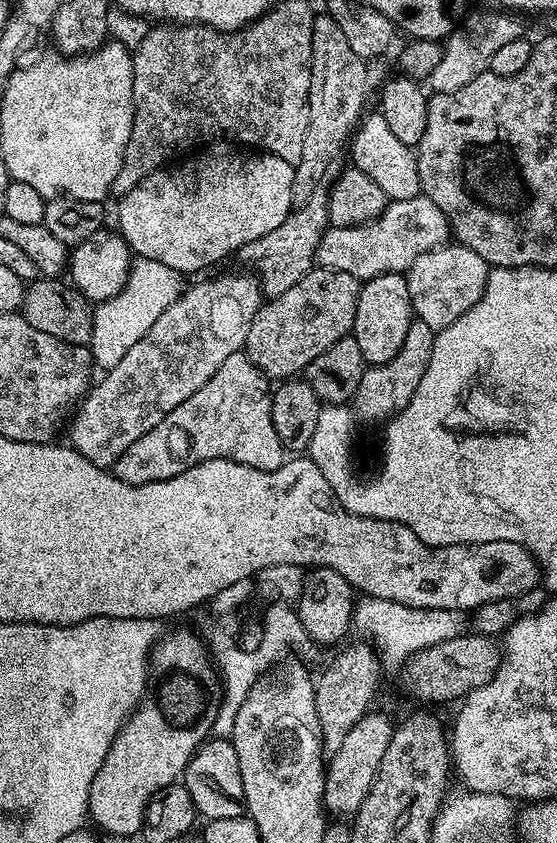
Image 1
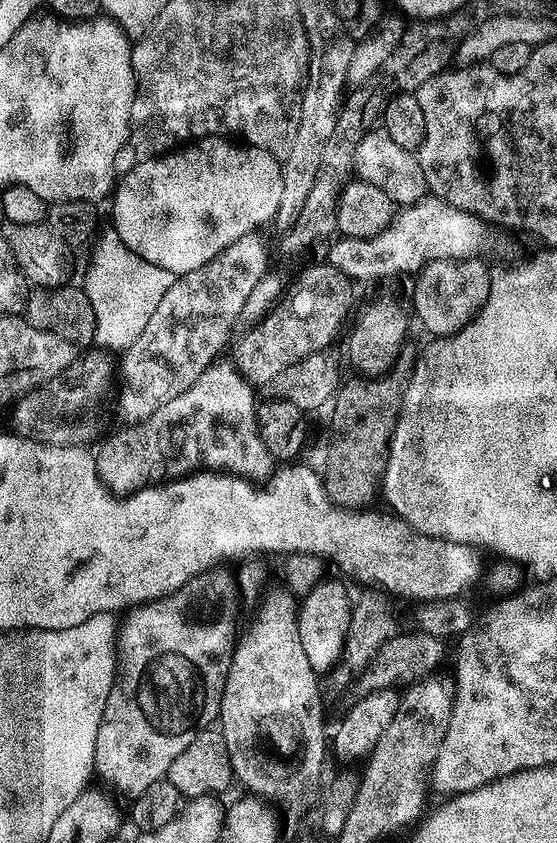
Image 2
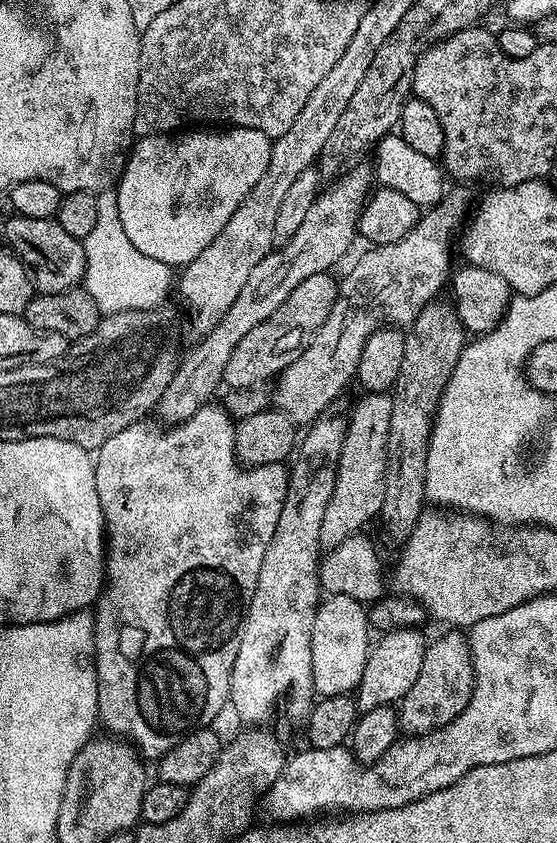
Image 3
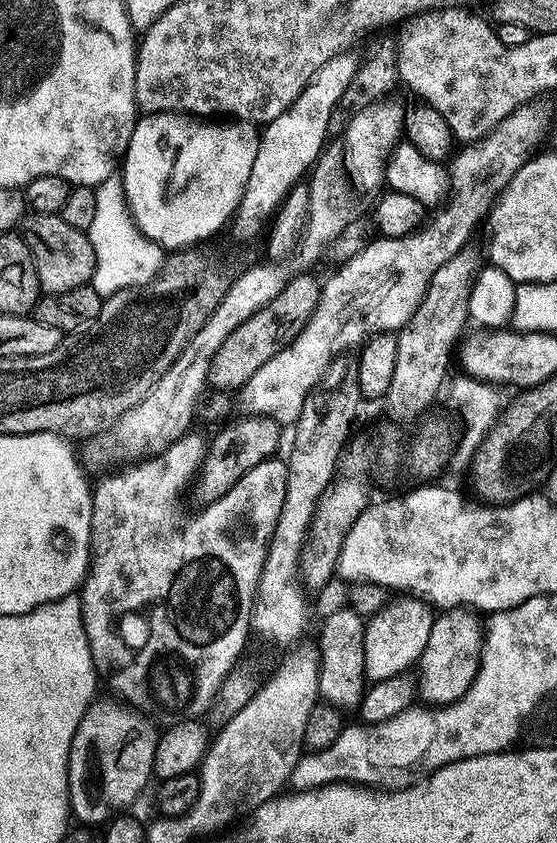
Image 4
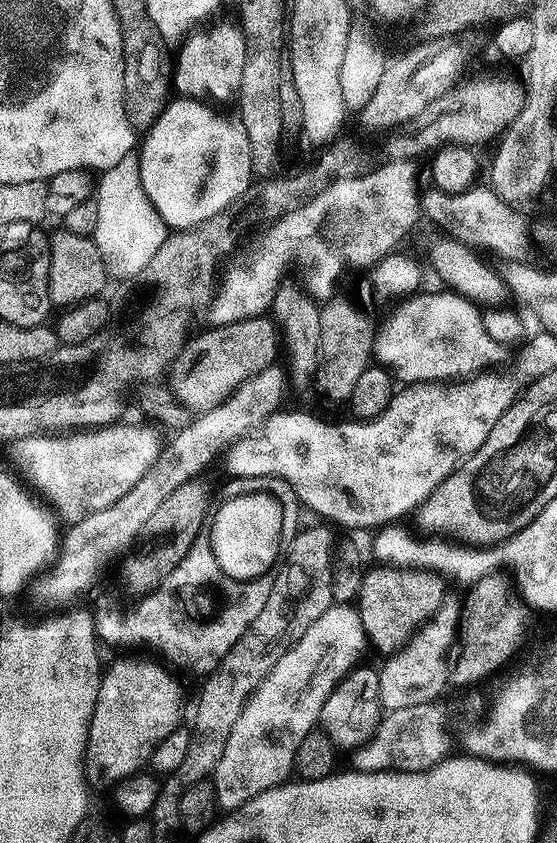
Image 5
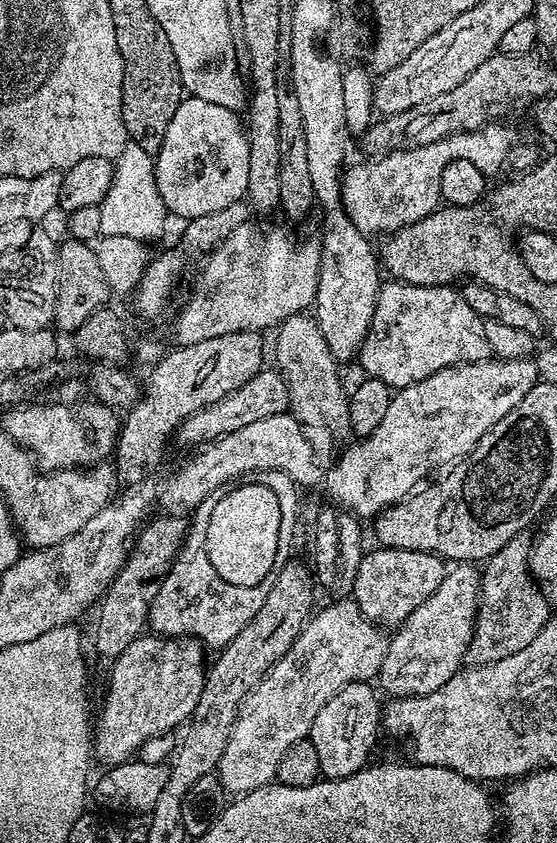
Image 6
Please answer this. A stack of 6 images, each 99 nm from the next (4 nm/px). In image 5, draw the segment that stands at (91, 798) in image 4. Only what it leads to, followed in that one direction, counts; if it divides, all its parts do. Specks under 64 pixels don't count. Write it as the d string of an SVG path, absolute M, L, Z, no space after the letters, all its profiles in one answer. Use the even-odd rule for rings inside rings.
M128 656L125 660L114 661L109 668L107 665L106 671L101 675L98 698L88 727L88 745L84 751L84 771L93 785L108 784L111 780L112 784L139 773L151 761L158 742L162 742L166 734L181 727L180 711L184 708L184 688L163 668L165 665L160 664Z

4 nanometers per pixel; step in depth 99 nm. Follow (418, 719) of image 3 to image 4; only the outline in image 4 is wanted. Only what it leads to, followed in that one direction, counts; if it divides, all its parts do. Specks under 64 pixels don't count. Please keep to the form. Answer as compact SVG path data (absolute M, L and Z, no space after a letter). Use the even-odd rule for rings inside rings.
M465 606L445 609L435 617L430 642L426 642L426 650L418 661L418 696L421 701L432 706L452 704L475 682L486 639L479 618L473 609Z

